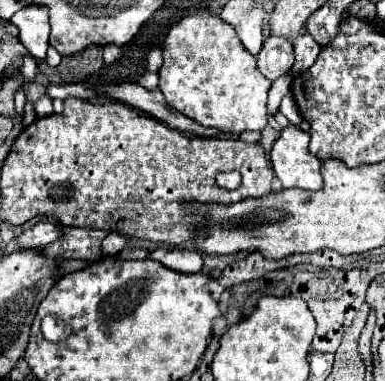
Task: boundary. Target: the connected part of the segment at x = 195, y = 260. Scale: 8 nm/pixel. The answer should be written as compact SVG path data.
M157 248L149 254L149 258L161 262L163 266L177 270L177 272L189 272L197 274L203 268L203 260L199 252L195 250L181 250L181 248Z

